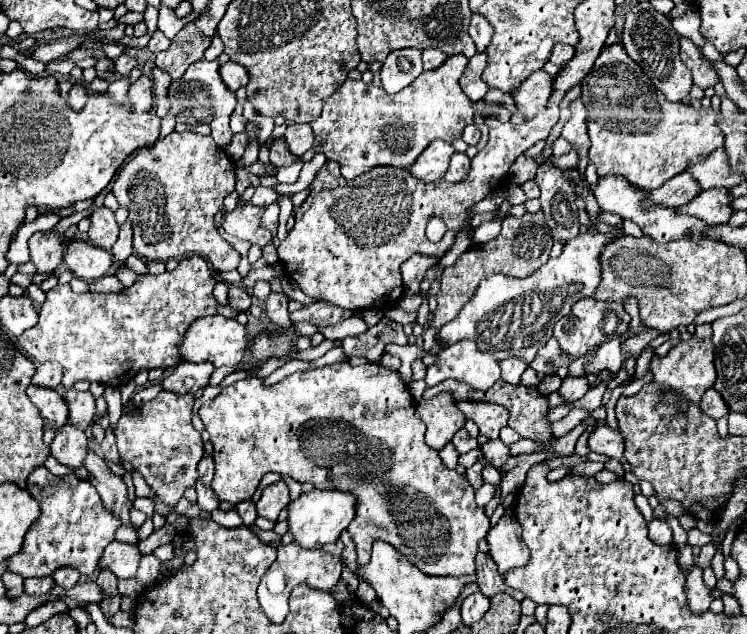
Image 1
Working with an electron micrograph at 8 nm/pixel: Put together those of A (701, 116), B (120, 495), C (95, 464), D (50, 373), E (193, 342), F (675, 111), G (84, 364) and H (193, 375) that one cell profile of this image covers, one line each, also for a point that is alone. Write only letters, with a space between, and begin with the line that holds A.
A F
B C
D
E
G
H

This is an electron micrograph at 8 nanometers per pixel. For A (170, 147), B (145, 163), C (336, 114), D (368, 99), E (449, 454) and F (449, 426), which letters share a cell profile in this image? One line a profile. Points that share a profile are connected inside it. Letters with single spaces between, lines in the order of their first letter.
A B
C D
E
F

